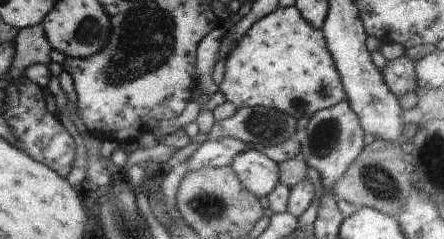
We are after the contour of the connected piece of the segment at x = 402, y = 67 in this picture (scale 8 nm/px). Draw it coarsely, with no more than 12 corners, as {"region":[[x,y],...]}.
{"region":[[405,55],[382,70],[388,89],[399,99],[418,92],[415,62]]}

